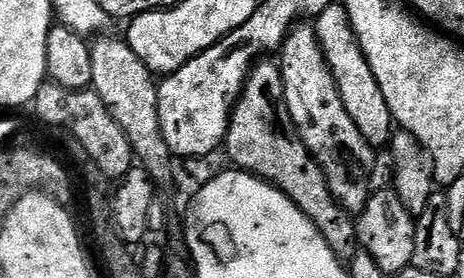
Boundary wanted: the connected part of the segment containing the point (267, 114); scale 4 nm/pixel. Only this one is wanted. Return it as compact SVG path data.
M260 60L251 68L251 74L247 77L247 82L243 86L243 92L239 96L239 101L235 103L235 109L231 111L231 123L227 129L225 139L225 151L232 158L234 165L240 171L254 174L255 177L270 182L272 186L281 191L297 208L313 223L329 244L331 251L340 260L350 259L357 249L357 239L355 237L356 219L348 214L341 204L329 192L329 184L321 172L321 168L313 160L313 156L305 148L293 120L289 116L289 108L285 104L285 88L281 80L281 72L278 65L271 60Z

